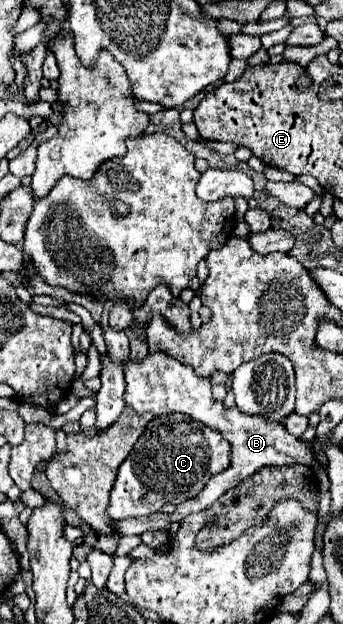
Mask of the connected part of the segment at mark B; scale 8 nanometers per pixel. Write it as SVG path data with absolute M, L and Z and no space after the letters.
M152 352L144 360L132 360L128 356L124 360L124 374L126 374L126 392L124 392L126 406L134 408L138 414L146 414L146 412L150 412L154 416L174 414L174 412L188 414L188 416L204 422L208 428L220 432L224 436L224 440L230 442L230 446L232 446L232 458L230 458L230 468L224 474L210 478L208 484L204 486L204 490L196 498L190 498L190 500L178 504L174 514L168 516L162 512L154 512L150 516L116 522L114 526L118 530L118 536L132 536L132 534L140 536L146 530L168 530L174 522L182 522L186 516L212 506L228 488L240 484L244 478L252 476L254 472L262 470L264 466L292 466L292 464L312 466L316 462L312 448L308 444L304 444L300 438L292 436L282 422L274 422L274 420L262 418L262 416L244 414L238 410L238 406L226 408L220 400L214 400L210 378L198 376L192 366L182 364L180 360L170 358L164 352Z

